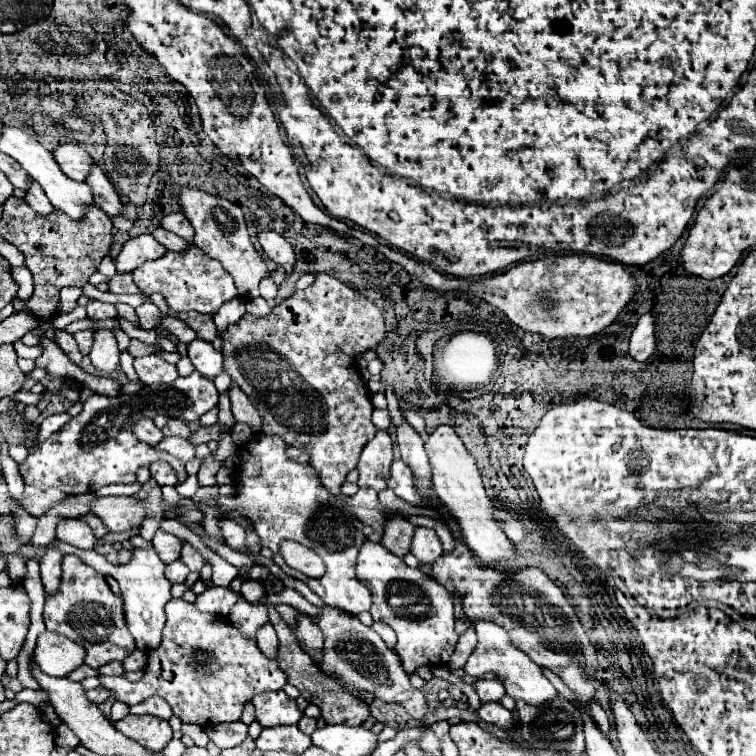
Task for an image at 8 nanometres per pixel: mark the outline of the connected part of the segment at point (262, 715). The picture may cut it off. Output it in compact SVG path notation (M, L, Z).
M284 690L276 692L264 692L256 694L252 698L252 704L256 708L256 720L264 726L282 726L282 724L298 724L302 718L302 710L298 708L296 700L288 698Z

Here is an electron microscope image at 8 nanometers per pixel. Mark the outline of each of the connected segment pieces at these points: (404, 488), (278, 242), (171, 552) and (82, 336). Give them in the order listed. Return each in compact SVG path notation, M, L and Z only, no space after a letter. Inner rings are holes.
M394 460L392 462L392 468L390 468L390 476L386 480L388 488L394 490L396 496L400 496L402 500L406 500L408 504L414 504L414 506L422 506L424 502L424 496L418 494L418 490L414 488L414 480L412 480L412 472L410 468L402 462L402 460Z
M264 230L258 234L258 240L260 240L260 246L264 248L264 252L280 266L284 264L294 264L296 256L294 256L294 250L290 246L290 242L286 238L282 238L280 234L272 232L272 230Z
M158 530L152 538L154 550L158 552L158 556L164 560L164 564L170 564L174 560L180 558L180 550L182 550L182 540L176 538L174 534L168 534L164 530Z
M80 330L74 334L74 340L78 342L80 346L80 352L82 354L88 354L90 348L92 348L92 330Z

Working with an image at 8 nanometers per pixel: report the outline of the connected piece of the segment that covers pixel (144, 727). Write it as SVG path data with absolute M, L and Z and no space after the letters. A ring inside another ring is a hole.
M128 714L126 718L118 720L114 728L118 728L124 736L132 740L138 740L138 744L150 748L152 752L160 752L172 740L172 728L168 720L156 716Z

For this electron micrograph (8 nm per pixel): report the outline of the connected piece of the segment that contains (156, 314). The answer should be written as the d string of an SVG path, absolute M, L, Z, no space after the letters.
M146 302L146 304L138 306L136 316L138 316L140 328L144 328L144 330L152 330L160 324L160 310L152 302Z

